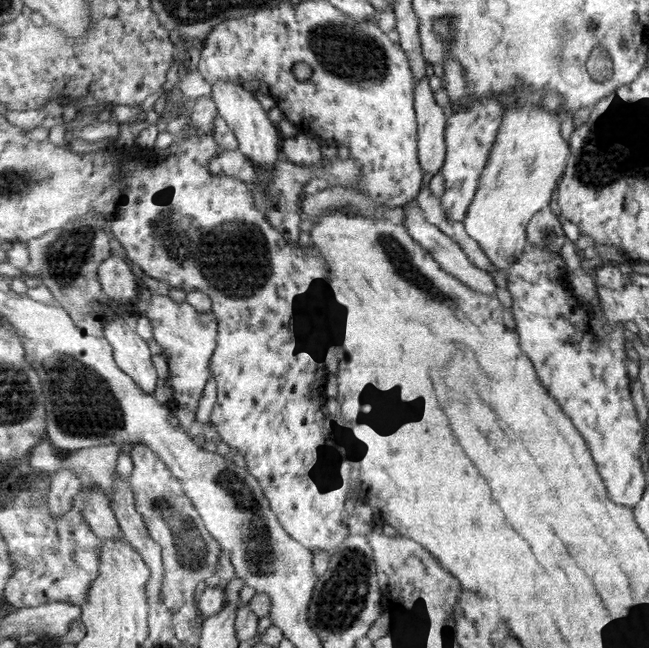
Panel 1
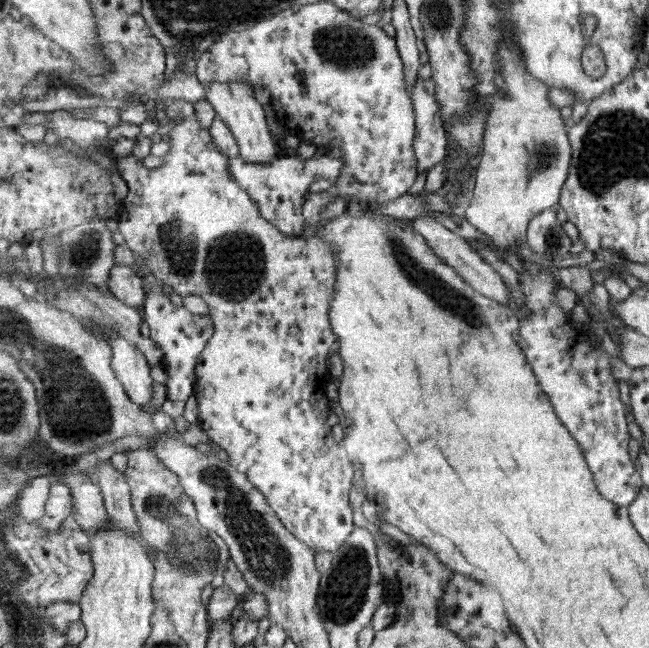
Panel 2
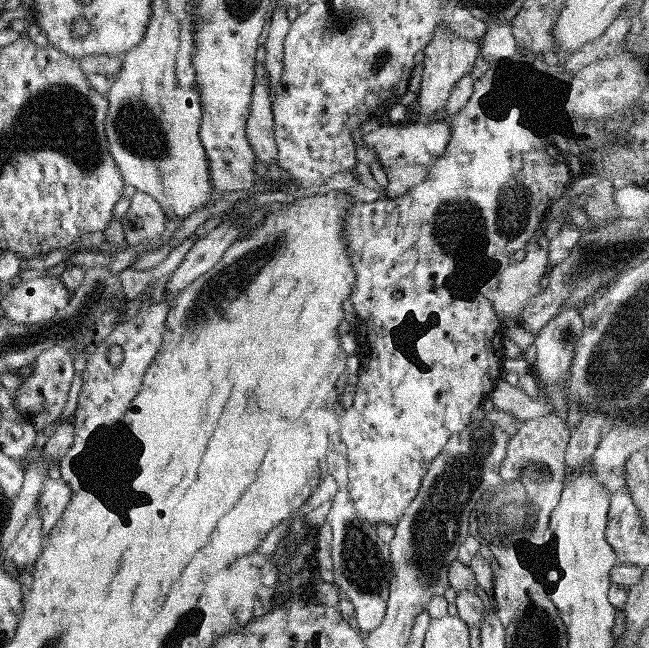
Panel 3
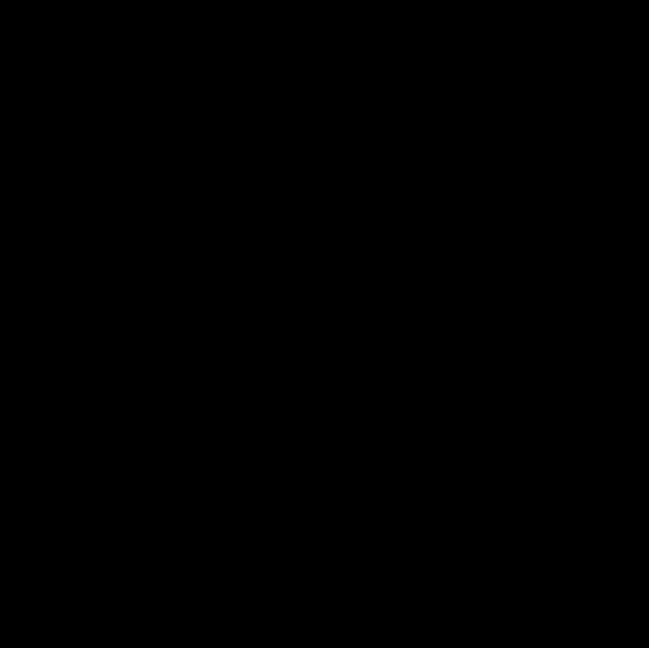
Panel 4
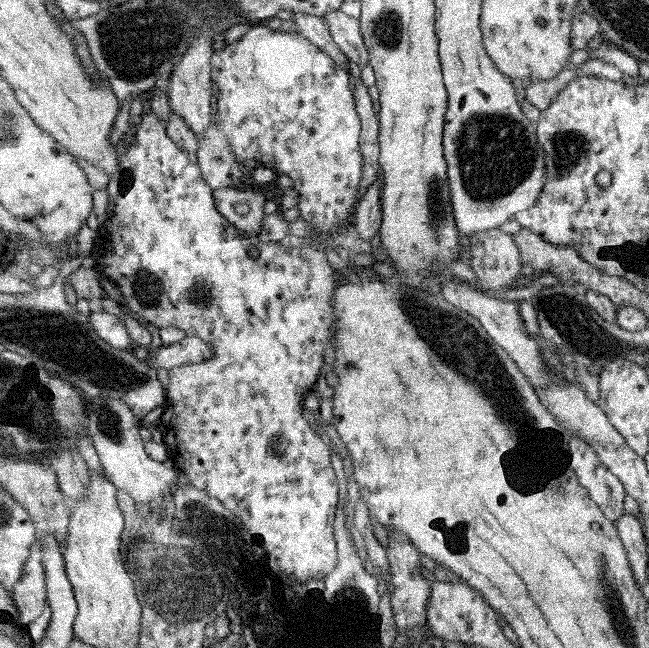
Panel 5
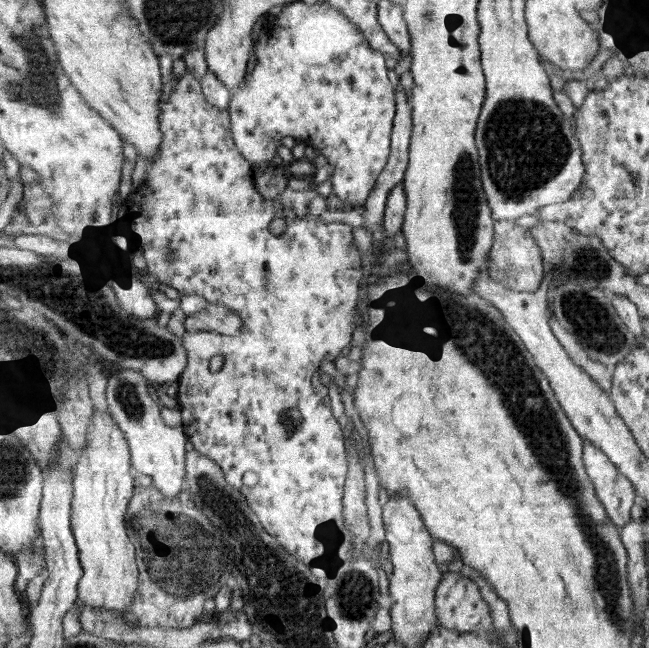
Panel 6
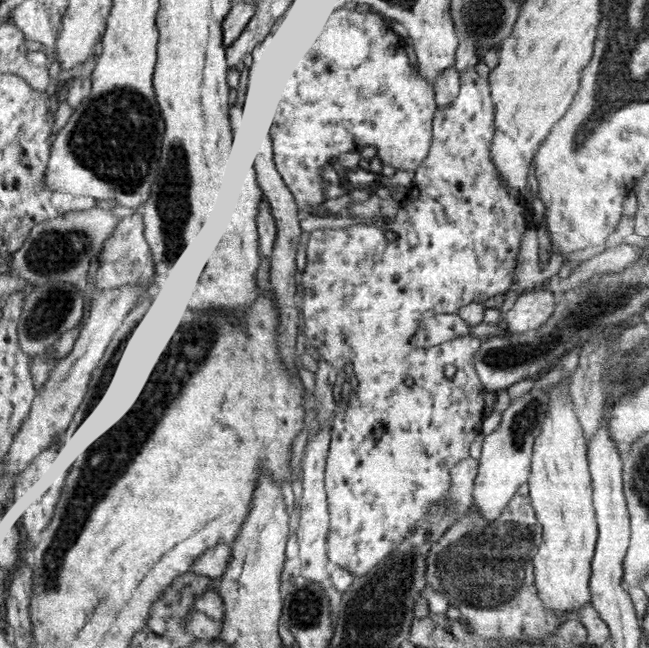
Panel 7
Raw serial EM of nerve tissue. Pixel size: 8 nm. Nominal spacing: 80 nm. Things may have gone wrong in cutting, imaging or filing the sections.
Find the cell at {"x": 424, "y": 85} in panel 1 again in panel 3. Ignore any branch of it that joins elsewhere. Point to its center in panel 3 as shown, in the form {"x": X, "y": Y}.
{"x": 258, "y": 129}

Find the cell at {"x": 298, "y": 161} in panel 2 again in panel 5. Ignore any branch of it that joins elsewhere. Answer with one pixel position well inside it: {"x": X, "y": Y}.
{"x": 246, "y": 209}

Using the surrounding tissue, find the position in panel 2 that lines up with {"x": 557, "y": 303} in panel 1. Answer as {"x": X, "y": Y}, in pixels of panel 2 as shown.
{"x": 560, "y": 307}

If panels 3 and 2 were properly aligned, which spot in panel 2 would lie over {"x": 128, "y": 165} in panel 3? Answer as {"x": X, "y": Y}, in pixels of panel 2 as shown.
{"x": 552, "y": 187}

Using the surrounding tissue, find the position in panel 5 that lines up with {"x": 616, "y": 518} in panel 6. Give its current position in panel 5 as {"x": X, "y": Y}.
{"x": 607, "y": 519}

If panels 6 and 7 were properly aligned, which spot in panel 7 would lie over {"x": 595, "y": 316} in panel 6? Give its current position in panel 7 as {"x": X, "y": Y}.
{"x": 40, "y": 308}

